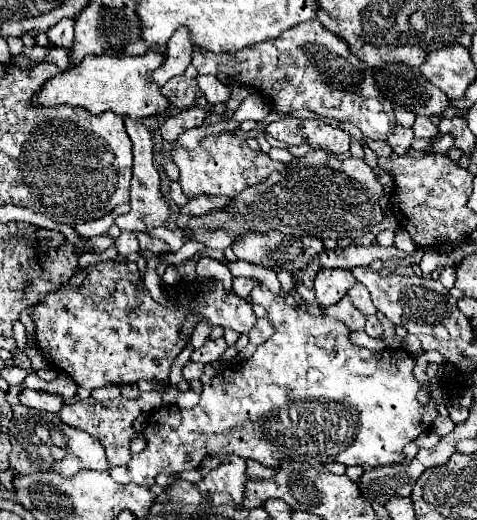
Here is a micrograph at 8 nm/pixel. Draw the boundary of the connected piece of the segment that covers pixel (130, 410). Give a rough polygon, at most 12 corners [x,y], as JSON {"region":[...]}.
{"region":[[161,393],[137,399],[79,399],[59,411],[63,423],[99,437],[111,467],[129,461],[141,411]]}

